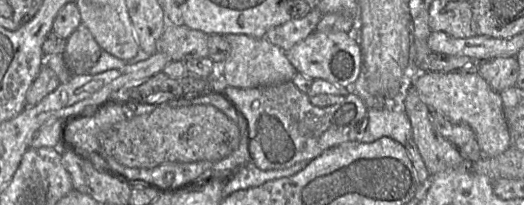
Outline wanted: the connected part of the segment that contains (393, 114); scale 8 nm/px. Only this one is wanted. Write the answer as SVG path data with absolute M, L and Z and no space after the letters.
M368 108L367 117L360 122L360 132L348 142L371 143L390 138L401 145L412 139L410 120L402 108Z

